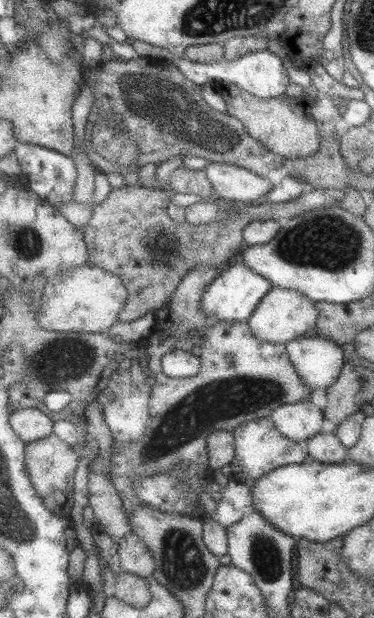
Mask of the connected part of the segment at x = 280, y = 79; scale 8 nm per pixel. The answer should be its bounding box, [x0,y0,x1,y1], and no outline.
[171,48,289,99]

